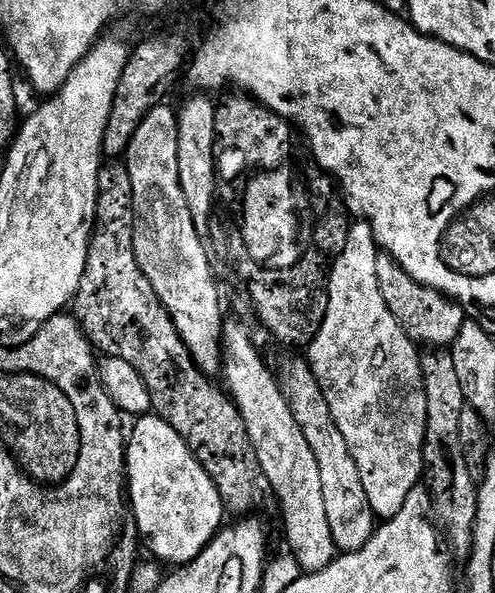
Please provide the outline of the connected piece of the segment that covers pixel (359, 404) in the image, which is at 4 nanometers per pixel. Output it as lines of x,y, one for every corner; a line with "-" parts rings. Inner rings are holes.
362,219
354,222
350,226
343,249
333,260
328,272
327,309
321,327
312,336
310,343
313,344
309,347
309,355
307,354
307,362
331,409
331,417
335,425
339,425
339,433
343,433
343,441
347,441
351,457
355,457
359,477
363,479
363,489
369,487
367,501
373,499
373,487
385,487
385,491
389,491
389,487
401,487
405,479
408,480
409,487
401,487
401,491
411,494
418,490
421,475
423,479
423,472
426,470
427,395
421,372
421,355
418,344
407,337
399,321
395,321
391,309
387,309
383,293
379,293
379,277
375,277
378,254
377,239
369,223
-
385,363
389,363
389,384
381,387

